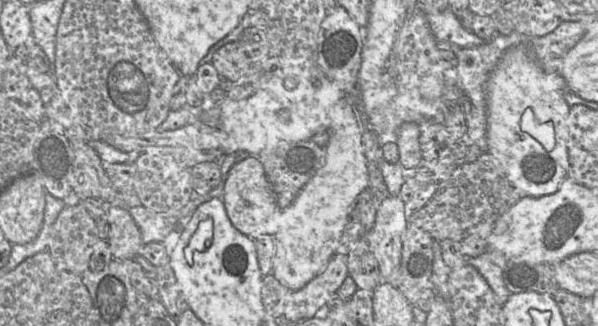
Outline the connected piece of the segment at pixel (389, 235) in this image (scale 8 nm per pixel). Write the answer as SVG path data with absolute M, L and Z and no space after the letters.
M389 195L377 208L374 226L366 235L369 248L378 262L380 274L382 276L382 282L389 282L395 287L396 271L401 262L403 238L409 225L409 215L410 211L407 210L405 203L400 196Z

